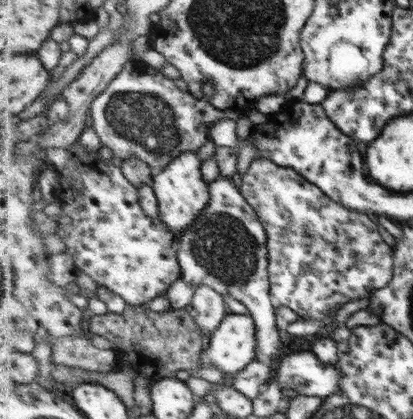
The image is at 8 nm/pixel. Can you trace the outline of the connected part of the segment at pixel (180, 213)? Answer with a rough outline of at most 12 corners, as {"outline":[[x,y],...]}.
{"outline":[[197,152],[155,172],[160,218],[177,243],[210,203]]}

